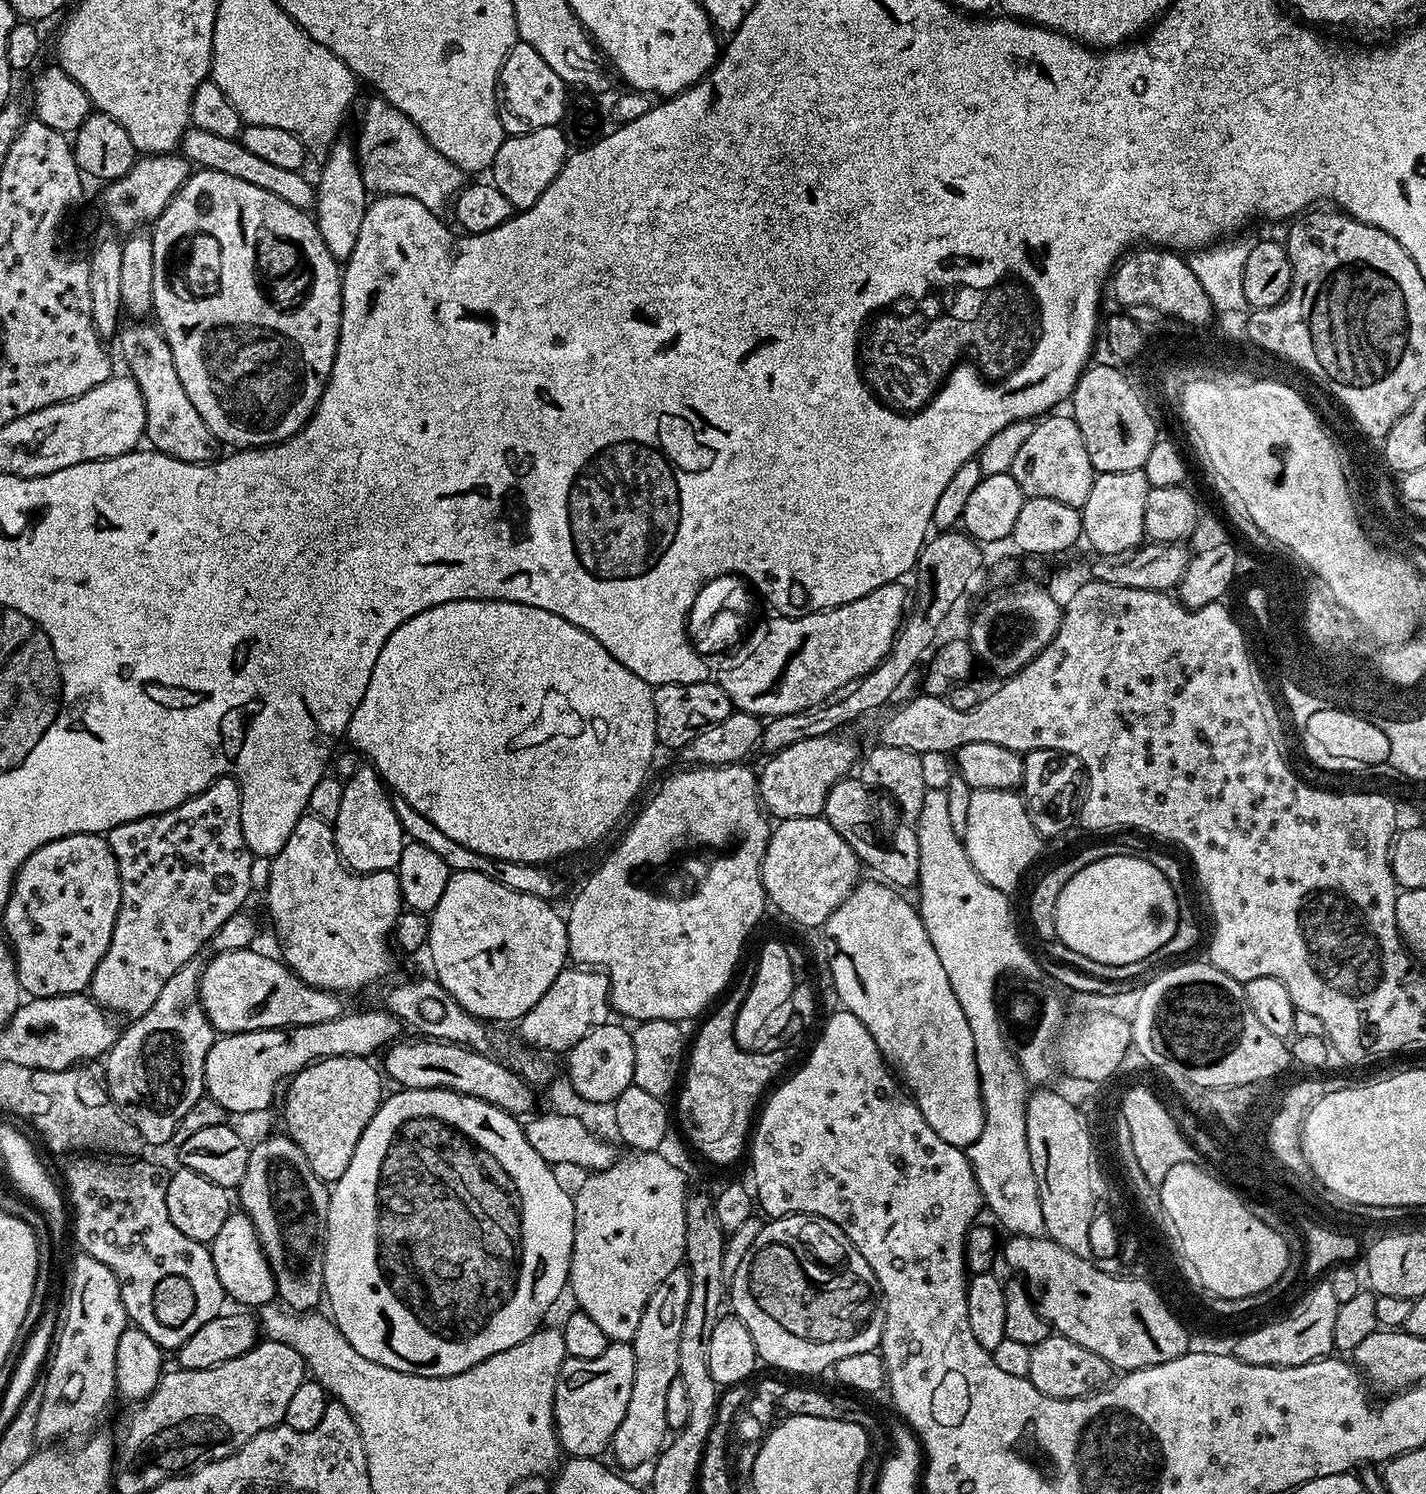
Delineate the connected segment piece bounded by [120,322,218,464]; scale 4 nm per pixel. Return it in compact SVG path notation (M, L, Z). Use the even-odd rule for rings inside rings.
M128 322L120 332L120 352L124 355L127 375L131 376L145 400L145 433L155 451L172 456L183 464L207 464L217 459L218 441L194 410L179 384L171 350L159 327L148 322Z

